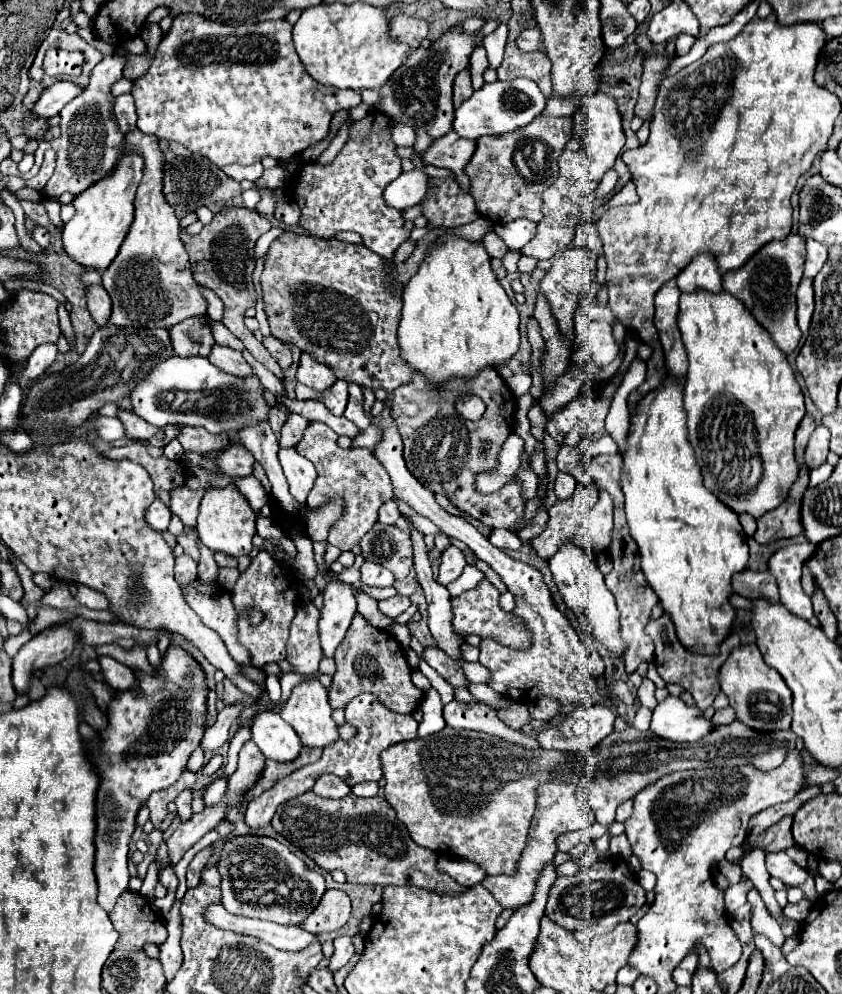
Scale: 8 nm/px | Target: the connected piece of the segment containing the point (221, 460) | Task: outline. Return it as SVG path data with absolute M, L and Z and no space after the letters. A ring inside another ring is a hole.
M236 445L236 447L230 447L224 453L220 453L216 457L214 465L216 465L216 475L238 479L238 477L252 475L254 457L248 449L244 449L242 445Z

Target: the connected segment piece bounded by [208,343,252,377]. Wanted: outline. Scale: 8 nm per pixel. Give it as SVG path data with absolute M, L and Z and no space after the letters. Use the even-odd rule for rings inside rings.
M214 343L208 359L210 359L218 369L222 369L222 371L226 371L226 373L232 373L232 375L238 375L238 377L244 377L244 375L252 373L252 369L250 369L250 365L246 363L246 359L242 357L242 353L236 351L236 349L230 349L230 347L226 347L226 345Z

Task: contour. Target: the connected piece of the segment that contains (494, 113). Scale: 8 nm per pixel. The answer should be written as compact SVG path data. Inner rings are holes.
M514 79L514 81L494 81L486 83L470 99L464 101L454 111L452 131L466 139L478 139L482 135L500 135L520 127L526 127L536 115L540 115L546 107L546 99L538 85L528 79Z

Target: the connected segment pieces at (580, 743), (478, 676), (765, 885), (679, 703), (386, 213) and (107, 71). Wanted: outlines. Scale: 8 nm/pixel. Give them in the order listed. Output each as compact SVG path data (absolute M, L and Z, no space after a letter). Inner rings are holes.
M596 703L592 707L578 707L558 727L548 727L538 733L544 749L590 753L614 729L614 709Z
M460 661L460 663L470 683L488 683L490 681L490 671L482 667L480 663L466 663L466 661Z
M750 849L750 853L742 859L742 873L746 873L746 875L752 879L754 887L756 887L756 889L760 891L760 895L762 895L762 901L766 903L766 909L770 911L772 917L778 919L778 917L782 915L782 909L778 907L778 903L776 903L776 899L774 899L774 889L772 889L770 883L768 883L770 875L768 875L768 871L766 871L766 867L764 867L764 857L766 857L764 851L760 851L760 849Z
M670 695L656 705L650 731L666 741L694 743L712 731L712 721L706 721L700 709L688 707L680 697Z
M370 113L354 123L348 143L330 167L306 163L302 171L294 175L286 191L290 199L300 205L300 225L306 227L310 235L334 239L338 231L356 231L362 235L364 245L370 251L378 253L386 261L392 261L398 245L410 237L410 233L404 229L402 211L388 207L382 199L384 187L402 173L400 157L394 153L396 145L390 139L394 125L396 121L392 121L390 117L382 113ZM366 169L372 169L374 175L366 177Z
M112 55L104 57L90 73L90 83L84 89L84 93L76 99L72 99L62 111L60 111L60 129L62 135L60 139L42 143L42 147L54 149L58 153L58 163L54 169L54 175L44 187L44 197L60 197L64 191L70 191L72 195L82 193L90 185L94 185L100 177L106 177L118 157L120 157L120 147L124 143L124 135L118 131L112 115L112 105L114 97L110 95L110 85L122 79L122 69L126 65L126 57L122 55Z

